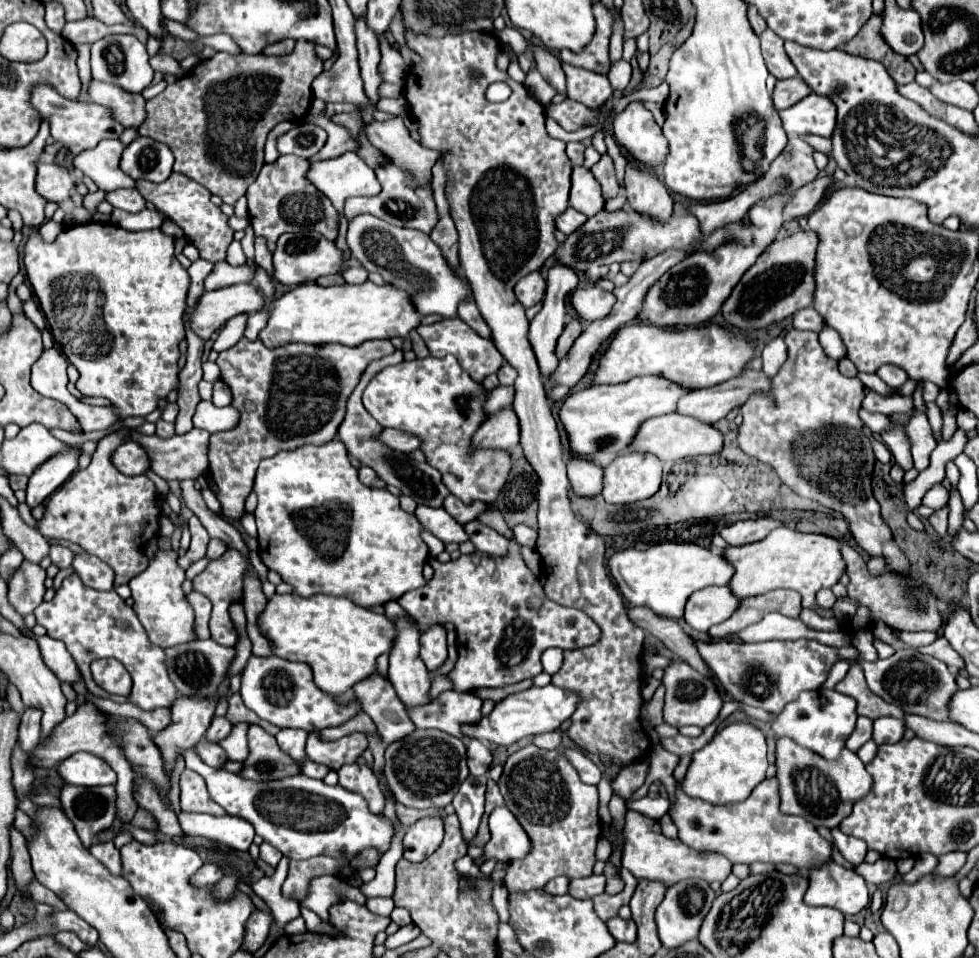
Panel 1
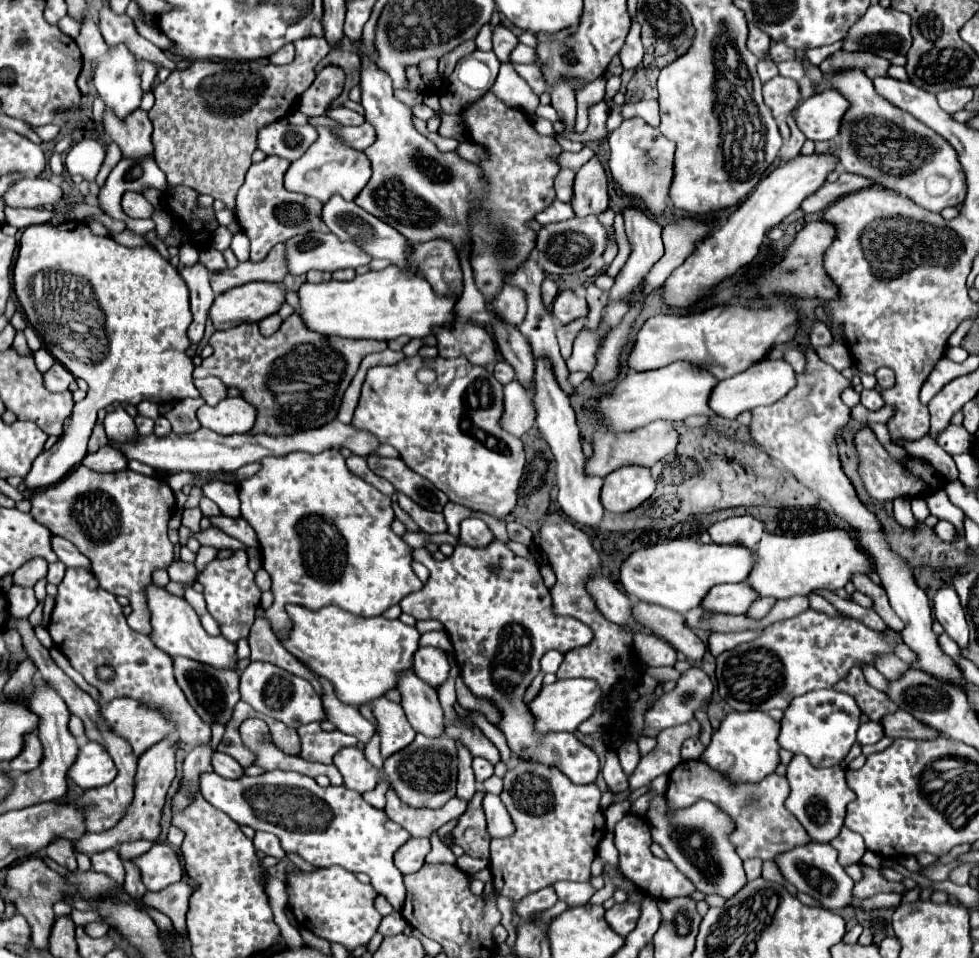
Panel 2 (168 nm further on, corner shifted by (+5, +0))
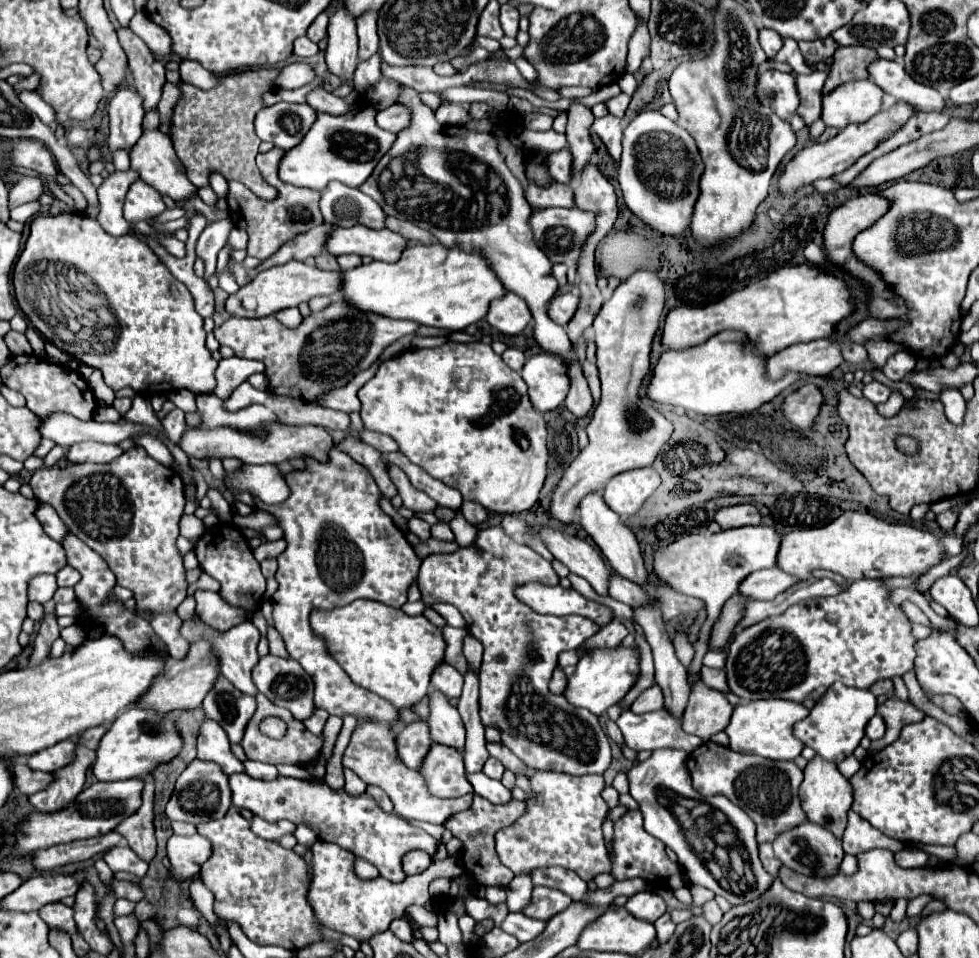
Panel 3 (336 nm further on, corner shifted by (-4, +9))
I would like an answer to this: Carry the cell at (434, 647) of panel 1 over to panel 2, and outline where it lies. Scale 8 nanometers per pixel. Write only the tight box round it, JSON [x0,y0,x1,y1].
[413,646,449,688]

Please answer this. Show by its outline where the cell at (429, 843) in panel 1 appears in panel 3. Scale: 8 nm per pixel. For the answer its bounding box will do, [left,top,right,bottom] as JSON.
[402,851,432,875]

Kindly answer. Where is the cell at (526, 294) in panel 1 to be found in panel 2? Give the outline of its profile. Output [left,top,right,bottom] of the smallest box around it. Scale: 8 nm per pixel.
[491,286,525,326]

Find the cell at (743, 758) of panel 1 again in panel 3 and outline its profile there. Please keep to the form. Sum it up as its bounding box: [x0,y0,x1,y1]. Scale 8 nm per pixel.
[724,699,810,761]

